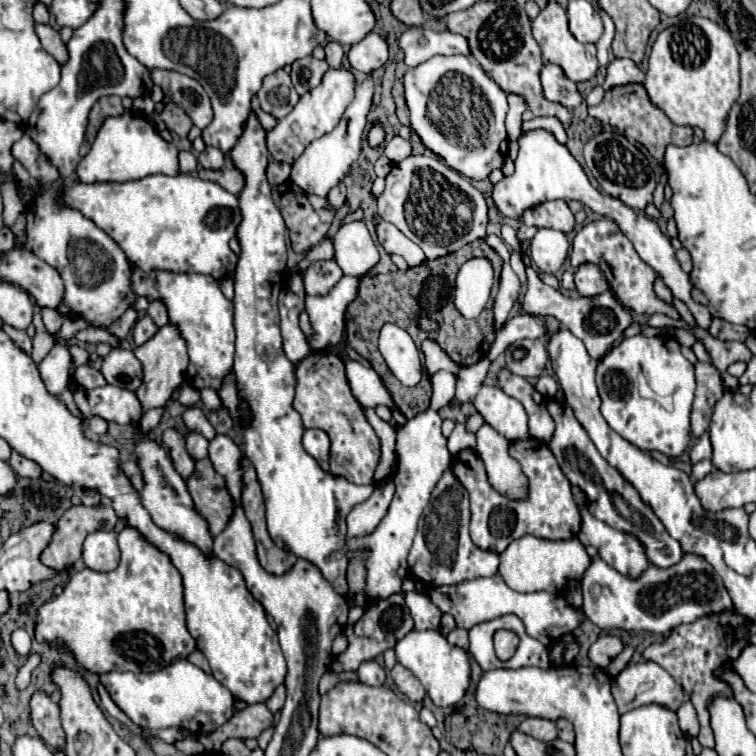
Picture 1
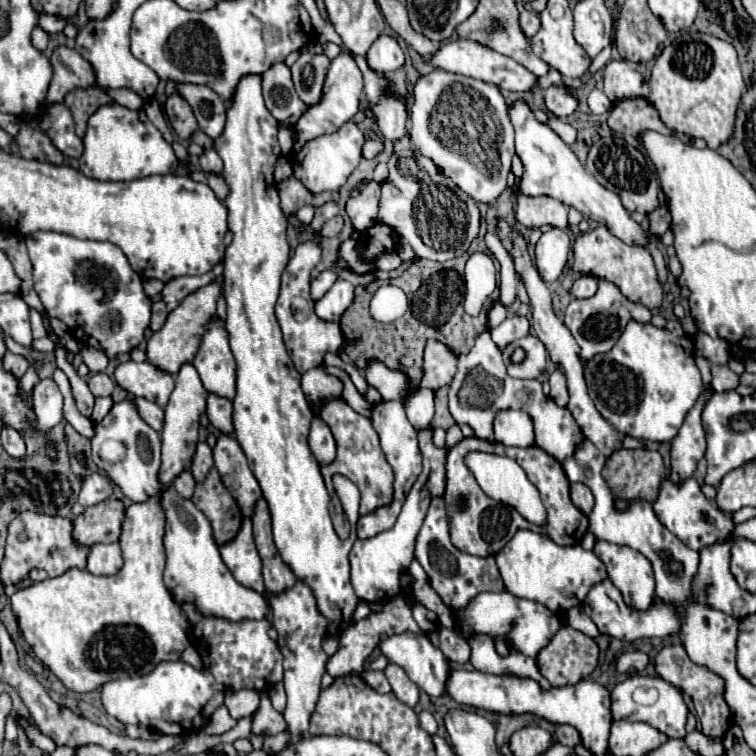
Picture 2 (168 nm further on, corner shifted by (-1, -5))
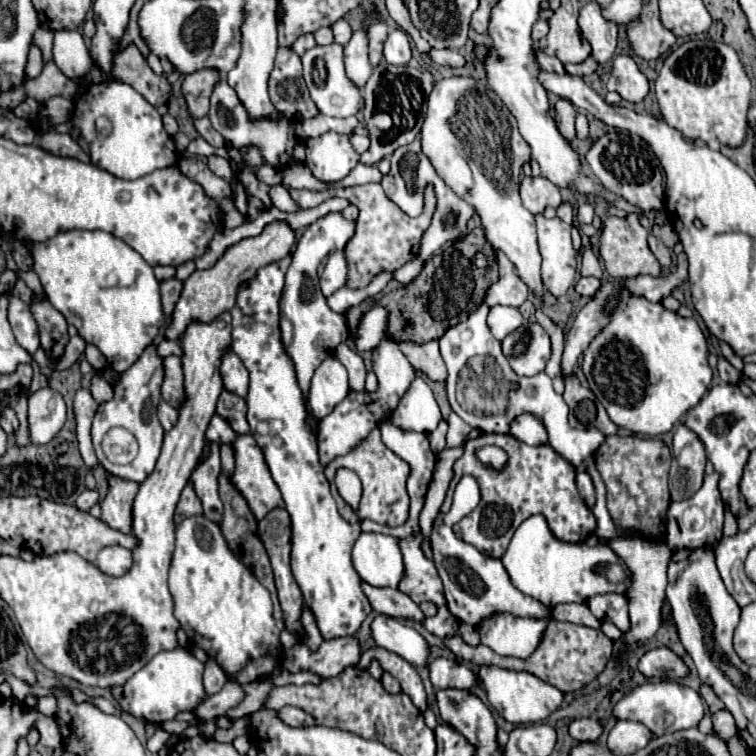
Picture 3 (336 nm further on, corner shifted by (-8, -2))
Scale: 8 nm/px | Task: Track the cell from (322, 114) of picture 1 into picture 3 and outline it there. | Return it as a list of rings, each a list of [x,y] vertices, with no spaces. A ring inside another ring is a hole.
[[[366,30],[354,32],[350,42],[344,46],[344,66],[346,66],[346,76],[354,86],[362,88],[368,82],[372,74],[372,64],[368,62]]]

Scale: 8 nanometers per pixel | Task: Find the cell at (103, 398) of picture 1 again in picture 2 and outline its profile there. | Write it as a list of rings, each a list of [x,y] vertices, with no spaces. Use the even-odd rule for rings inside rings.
[[[135,399],[135,403],[137,403],[141,419],[147,425],[151,425],[155,431],[161,431],[163,429],[163,409],[147,399]]]

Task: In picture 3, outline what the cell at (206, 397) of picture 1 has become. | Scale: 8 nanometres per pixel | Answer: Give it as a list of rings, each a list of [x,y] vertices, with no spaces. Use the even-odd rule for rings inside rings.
[[[222,390],[216,406],[216,414],[222,416],[236,434],[248,434],[248,422],[246,422],[246,402],[244,398],[230,394],[228,390]]]

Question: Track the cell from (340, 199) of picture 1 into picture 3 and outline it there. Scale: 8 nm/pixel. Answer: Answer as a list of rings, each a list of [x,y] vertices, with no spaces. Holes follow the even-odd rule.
[[[338,212],[318,218],[314,224],[306,228],[302,238],[298,240],[296,252],[292,254],[292,264],[286,272],[286,286],[280,298],[280,324],[282,324],[280,330],[284,348],[296,366],[296,378],[304,396],[308,394],[310,378],[314,370],[320,366],[320,362],[332,356],[334,348],[348,338],[346,318],[342,314],[332,312],[330,306],[326,304],[326,298],[322,296],[318,286],[316,270],[330,252],[342,250],[348,244],[348,240],[354,236],[354,228],[356,224],[348,222]]]

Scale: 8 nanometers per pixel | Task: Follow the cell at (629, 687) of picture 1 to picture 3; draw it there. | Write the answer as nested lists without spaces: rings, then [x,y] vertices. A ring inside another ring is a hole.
[[[656,680],[656,682],[646,682],[642,686],[636,686],[626,696],[622,696],[622,700],[618,700],[618,704],[614,706],[612,714],[614,718],[642,722],[652,730],[654,736],[664,736],[678,730],[694,728],[704,716],[704,702],[698,696],[698,692],[694,692],[684,684],[678,684],[674,680]]]

